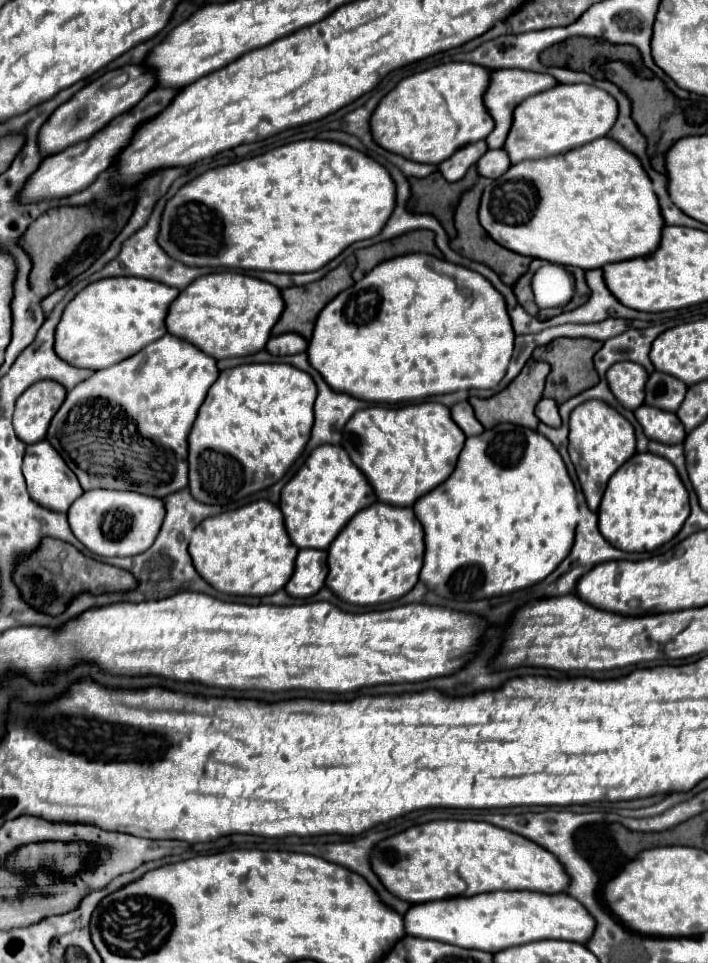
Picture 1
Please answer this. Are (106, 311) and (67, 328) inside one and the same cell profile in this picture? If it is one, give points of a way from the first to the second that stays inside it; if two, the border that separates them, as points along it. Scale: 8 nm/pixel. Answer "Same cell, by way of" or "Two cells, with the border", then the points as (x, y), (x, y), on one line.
Same cell, by way of (73, 329)

